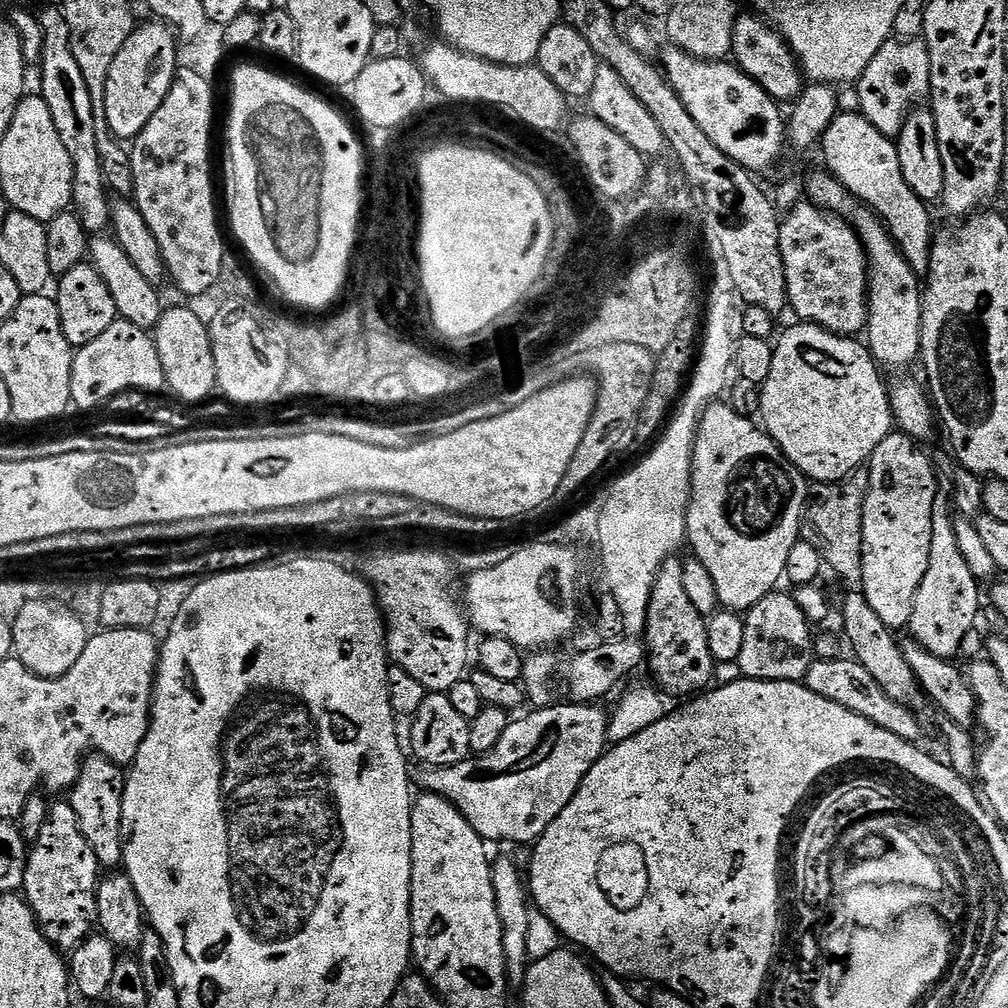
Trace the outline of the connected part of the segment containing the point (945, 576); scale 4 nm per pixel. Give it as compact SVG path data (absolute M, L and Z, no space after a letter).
M937 491L932 511L930 562L926 566L926 578L922 578L922 586L918 586L914 614L907 626L911 639L920 643L930 654L948 661L957 659L964 639L976 624L982 588L981 581L976 580L974 574L970 574L970 566L966 566L966 558L958 546L958 534L954 532L955 525L953 493Z

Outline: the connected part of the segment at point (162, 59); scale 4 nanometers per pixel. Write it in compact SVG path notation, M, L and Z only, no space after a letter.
M150 20L150 23L143 23L132 32L117 58L114 58L110 74L107 75L106 118L118 140L133 141L162 106L180 69L176 44L178 38L169 25Z

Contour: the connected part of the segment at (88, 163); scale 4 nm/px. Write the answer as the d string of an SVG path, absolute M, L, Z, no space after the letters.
M59 7L39 9L38 19L44 35L44 50L40 56L41 62L44 62L44 73L40 76L38 92L43 96L46 106L50 106L50 115L54 118L54 126L58 126L62 146L70 150L70 158L74 162L71 207L89 234L104 234L109 231L112 223L113 201L108 200L110 185L104 174L104 163L98 154L98 134L94 130L94 102L90 98L86 78L82 78L82 70L74 58L70 26L66 26L63 11Z

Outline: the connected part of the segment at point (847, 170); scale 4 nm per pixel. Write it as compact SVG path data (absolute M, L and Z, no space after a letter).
M844 110L836 115L834 122L830 122L822 141L823 148L824 160L828 163L825 164L827 171L831 172L849 193L868 205L884 220L893 239L899 245L900 252L910 262L914 271L918 274L927 273L934 239L932 216L928 213L929 205L922 198L918 198L918 194L914 194L914 190L910 190L910 185L902 174L902 162L898 162L895 139L884 134L882 130L878 130L878 126L874 126L874 122L870 122L866 117L860 115L859 111L847 112Z

